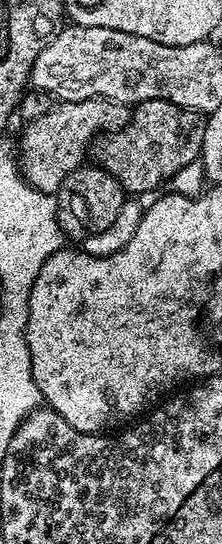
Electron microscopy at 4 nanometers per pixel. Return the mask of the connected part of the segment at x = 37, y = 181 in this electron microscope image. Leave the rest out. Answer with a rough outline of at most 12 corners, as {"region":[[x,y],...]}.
{"region":[[63,101],[21,133],[25,182],[44,193],[86,160],[130,106]]}

